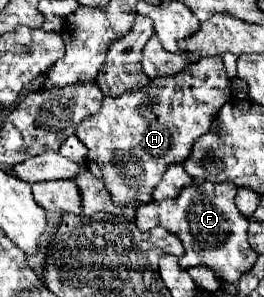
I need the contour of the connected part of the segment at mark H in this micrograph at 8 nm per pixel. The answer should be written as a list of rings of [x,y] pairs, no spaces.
[[[209,57],[189,65],[175,77],[151,81],[145,91],[131,91],[117,99],[103,97],[101,111],[83,119],[75,135],[89,149],[89,171],[109,183],[117,205],[125,207],[131,201],[149,203],[165,167],[189,157],[195,139],[209,131],[219,109],[231,99],[231,81],[223,61]]]

